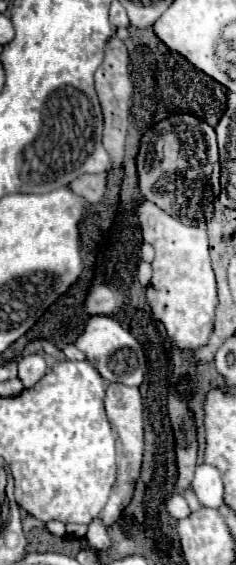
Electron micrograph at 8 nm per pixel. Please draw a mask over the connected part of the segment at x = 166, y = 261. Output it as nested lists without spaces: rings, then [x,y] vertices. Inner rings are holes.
[[[143,201],[137,209],[137,217],[143,231],[143,241],[155,247],[153,277],[147,285],[147,303],[157,321],[167,329],[169,339],[181,351],[195,351],[207,345],[213,333],[215,309],[217,309],[217,285],[211,269],[211,257],[207,247],[206,226],[183,225],[179,219],[167,215],[155,203]]]

